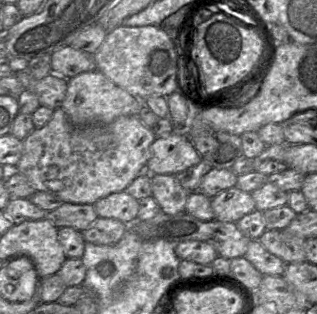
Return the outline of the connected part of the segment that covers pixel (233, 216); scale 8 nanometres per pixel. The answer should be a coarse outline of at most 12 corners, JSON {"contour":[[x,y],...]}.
{"contour":[[237,187],[211,198],[215,220],[236,223],[256,209]]}

